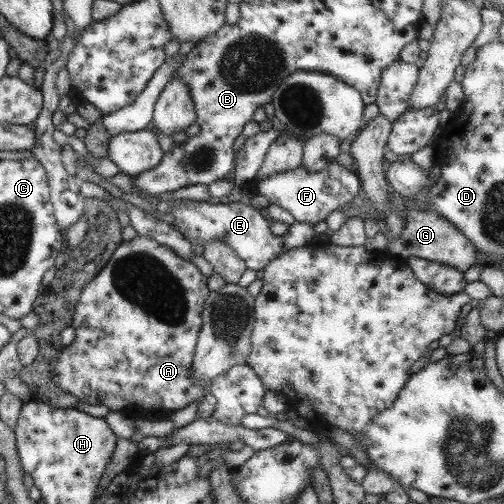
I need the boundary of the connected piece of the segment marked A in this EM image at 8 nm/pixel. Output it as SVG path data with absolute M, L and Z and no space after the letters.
M135 236L129 241L122 241L108 258L107 264L82 288L79 301L75 306L70 326L74 330L74 339L69 345L65 345L56 356L54 364L54 383L57 390L72 394L83 404L98 404L107 406L111 410L119 411L129 418L153 418L155 414L163 411L175 412L187 406L193 400L202 400L205 394L207 382L196 380L192 377L192 354L195 348L196 338L201 326L200 317L206 296L210 293L206 278L199 269L191 262L175 255L171 249L161 245L148 236Z

